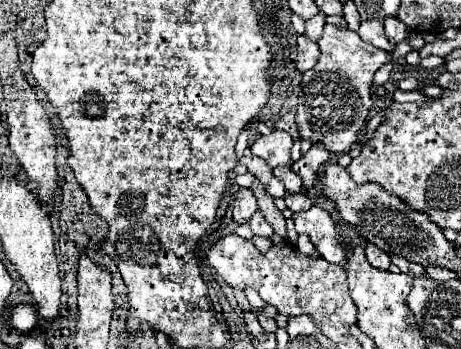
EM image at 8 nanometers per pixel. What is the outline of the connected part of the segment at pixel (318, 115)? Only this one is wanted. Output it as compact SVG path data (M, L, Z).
M325 25L321 39L317 41L321 57L317 65L303 73L299 105L295 123L299 127L301 139L321 141L331 153L347 153L359 135L365 131L371 109L371 87L373 75L385 63L404 58L412 51L407 39L401 41L393 53L377 49L359 37L357 31L339 31L335 25Z

